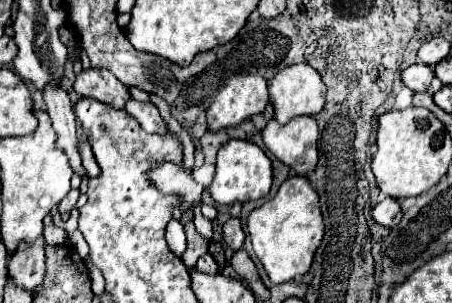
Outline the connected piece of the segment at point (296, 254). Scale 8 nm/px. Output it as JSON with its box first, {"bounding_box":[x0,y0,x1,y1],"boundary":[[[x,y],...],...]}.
{"bounding_box":[248,174,324,284],"boundary":[[[298,174],[286,178],[272,200],[252,210],[252,214],[248,216],[248,234],[252,238],[256,258],[262,262],[274,284],[290,282],[294,276],[306,274],[312,266],[314,252],[324,238],[318,194],[308,178]]]}

